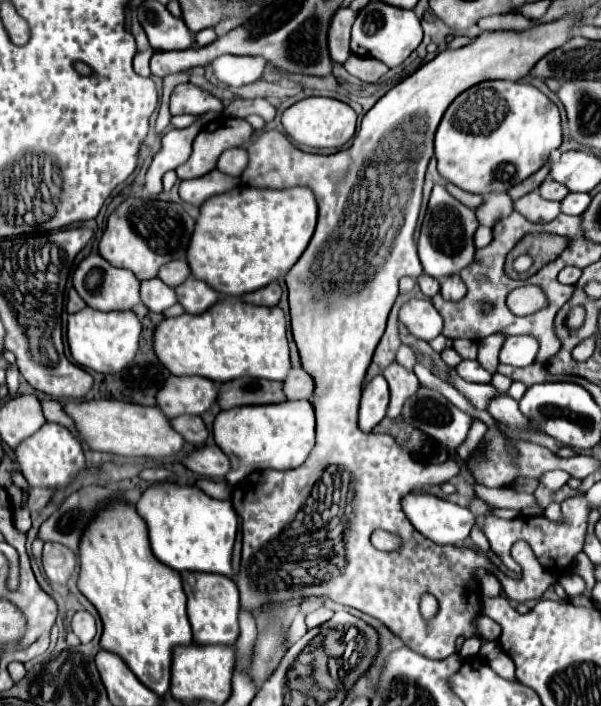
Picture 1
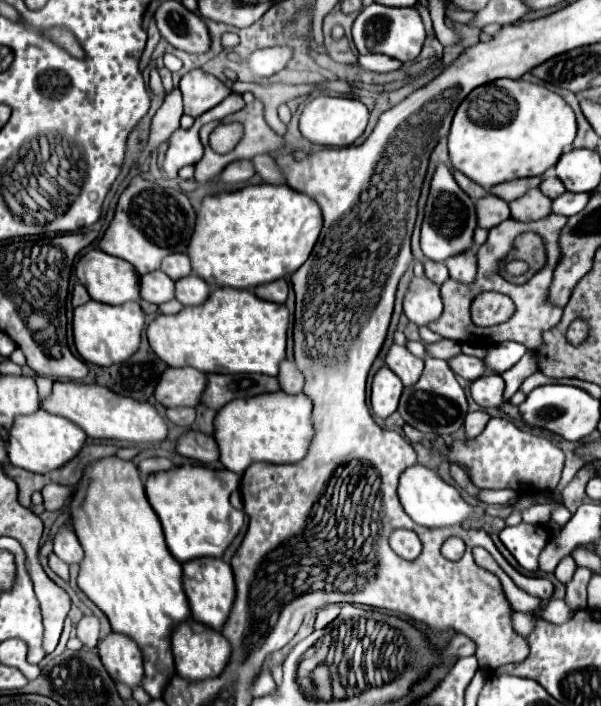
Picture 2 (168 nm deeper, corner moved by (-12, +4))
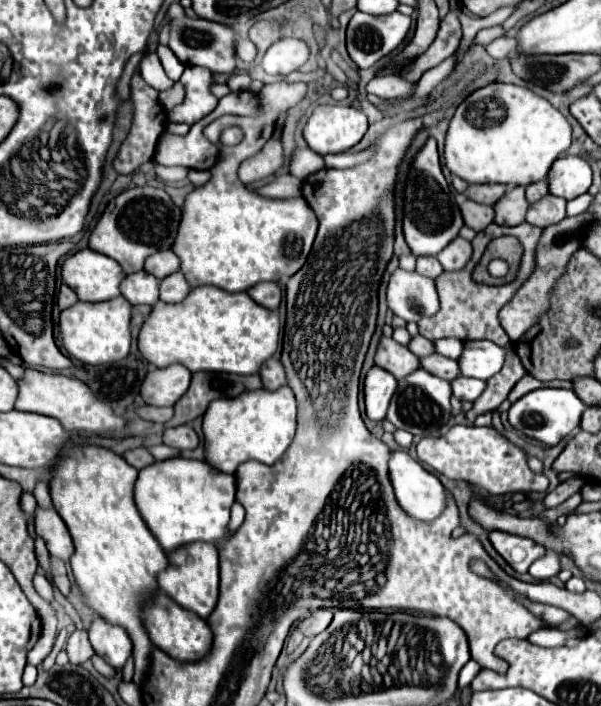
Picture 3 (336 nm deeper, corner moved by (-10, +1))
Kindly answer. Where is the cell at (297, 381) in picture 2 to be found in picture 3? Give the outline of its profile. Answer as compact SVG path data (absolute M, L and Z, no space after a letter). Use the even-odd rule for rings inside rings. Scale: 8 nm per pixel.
M272 357L270 361L266 361L266 365L262 365L260 377L262 377L264 387L270 389L270 391L276 391L276 389L288 385L288 383L286 383L286 371L284 371L284 365L282 365L280 359L276 359L276 357Z

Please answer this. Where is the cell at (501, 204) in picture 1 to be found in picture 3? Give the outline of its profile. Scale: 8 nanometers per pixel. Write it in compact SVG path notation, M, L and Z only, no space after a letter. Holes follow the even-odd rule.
M466 199L464 203L460 203L460 209L464 215L464 223L476 233L486 229L490 223L494 223L494 207Z

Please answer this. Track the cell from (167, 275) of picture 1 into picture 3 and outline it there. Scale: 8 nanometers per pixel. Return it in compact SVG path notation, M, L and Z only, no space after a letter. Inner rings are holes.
M172 251L154 253L154 257L150 257L146 261L146 271L158 279L164 279L164 277L180 271L180 259Z

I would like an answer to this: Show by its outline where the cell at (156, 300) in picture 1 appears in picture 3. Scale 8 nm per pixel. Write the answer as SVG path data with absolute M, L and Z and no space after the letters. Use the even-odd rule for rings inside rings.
M146 271L128 275L126 281L122 281L122 295L132 305L154 305L158 301L158 293L160 293L160 279L156 279Z

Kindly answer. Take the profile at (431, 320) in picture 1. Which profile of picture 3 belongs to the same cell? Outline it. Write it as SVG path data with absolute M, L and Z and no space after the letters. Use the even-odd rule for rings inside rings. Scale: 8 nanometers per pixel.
M398 269L388 283L388 307L404 321L420 321L438 311L438 293L432 279L418 275L416 271Z

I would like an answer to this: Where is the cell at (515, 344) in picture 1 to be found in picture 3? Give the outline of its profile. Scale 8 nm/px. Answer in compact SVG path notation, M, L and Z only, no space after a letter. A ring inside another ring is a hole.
M466 341L462 357L458 359L458 363L462 365L462 375L488 381L504 367L504 361L512 351L512 343L500 347L492 341Z

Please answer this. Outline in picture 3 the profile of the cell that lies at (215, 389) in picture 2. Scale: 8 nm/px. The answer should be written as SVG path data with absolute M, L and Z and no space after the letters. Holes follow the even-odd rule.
M194 373L192 385L186 391L186 397L174 405L174 417L166 423L166 427L184 425L196 417L202 417L212 399L228 399L238 397L242 391L260 389L260 377L242 377L232 373Z

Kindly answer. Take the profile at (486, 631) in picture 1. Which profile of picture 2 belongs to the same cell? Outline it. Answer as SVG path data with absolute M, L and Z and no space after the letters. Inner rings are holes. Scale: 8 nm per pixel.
M522 612L514 614L514 630L518 634L528 636L528 634L532 634L534 628L536 628L536 618L534 616L528 616L528 614L522 614Z

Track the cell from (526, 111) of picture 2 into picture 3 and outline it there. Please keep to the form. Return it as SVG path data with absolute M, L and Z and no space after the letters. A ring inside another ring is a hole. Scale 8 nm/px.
M490 83L468 95L456 109L444 145L450 173L466 183L530 185L544 179L552 163L568 151L572 127L552 103L528 87Z

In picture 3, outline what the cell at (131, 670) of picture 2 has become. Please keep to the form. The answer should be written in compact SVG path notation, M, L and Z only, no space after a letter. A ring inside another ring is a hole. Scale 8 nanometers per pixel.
M96 617L88 635L96 655L100 655L108 665L114 669L122 669L126 665L132 655L132 641L124 629L104 623L100 617Z

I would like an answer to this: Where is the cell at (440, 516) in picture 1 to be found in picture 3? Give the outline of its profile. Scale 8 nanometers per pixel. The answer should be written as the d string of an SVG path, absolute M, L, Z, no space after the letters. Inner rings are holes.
M394 451L390 457L390 481L394 485L398 505L418 521L434 521L446 509L446 487L438 481L436 475L428 473L416 459L412 459L406 451Z

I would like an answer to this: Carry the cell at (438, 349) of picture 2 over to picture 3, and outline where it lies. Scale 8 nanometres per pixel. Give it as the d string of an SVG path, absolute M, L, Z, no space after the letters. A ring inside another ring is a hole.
M416 335L416 337L410 341L408 349L410 349L416 357L420 357L420 359L424 359L424 357L428 357L428 355L434 355L434 353L436 353L434 343L432 343L432 341L428 341L428 339L424 339L422 335Z

